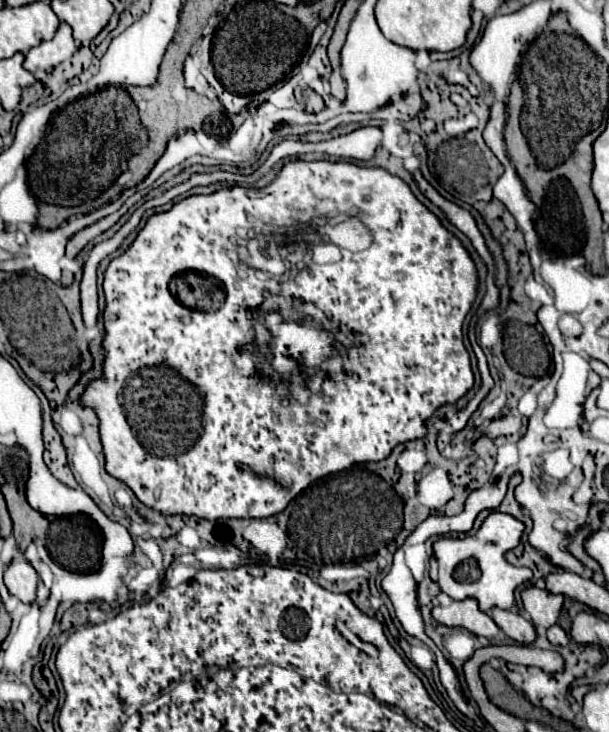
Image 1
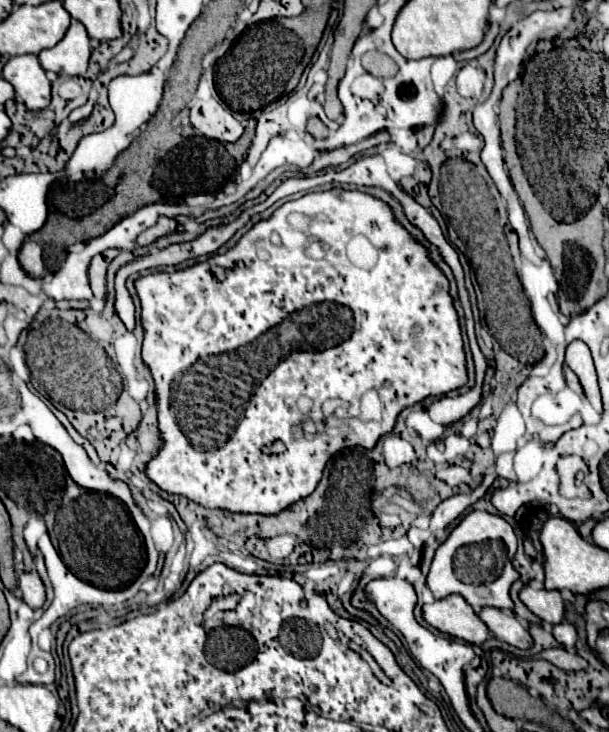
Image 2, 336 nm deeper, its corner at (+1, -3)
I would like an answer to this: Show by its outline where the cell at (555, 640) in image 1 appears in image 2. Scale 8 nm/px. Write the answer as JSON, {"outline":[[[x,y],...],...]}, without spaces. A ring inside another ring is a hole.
{"outline":[[[560,622],[554,626],[554,638],[566,648],[566,650],[574,650],[574,644],[576,644],[576,630],[572,624],[568,622]]]}

